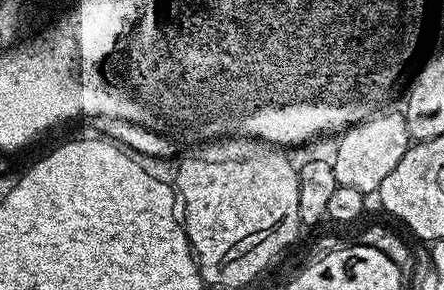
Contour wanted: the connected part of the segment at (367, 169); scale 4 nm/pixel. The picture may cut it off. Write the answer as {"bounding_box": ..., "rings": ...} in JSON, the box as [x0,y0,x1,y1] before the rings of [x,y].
{"bounding_box":[333,113,411,193],"rings":[[[379,113],[374,118],[363,119],[355,123],[341,136],[338,143],[338,156],[333,156],[334,172],[338,186],[348,189],[360,189],[363,193],[377,192],[378,186],[400,165],[400,157],[411,145],[410,134],[405,118],[401,114],[386,115]]]}

